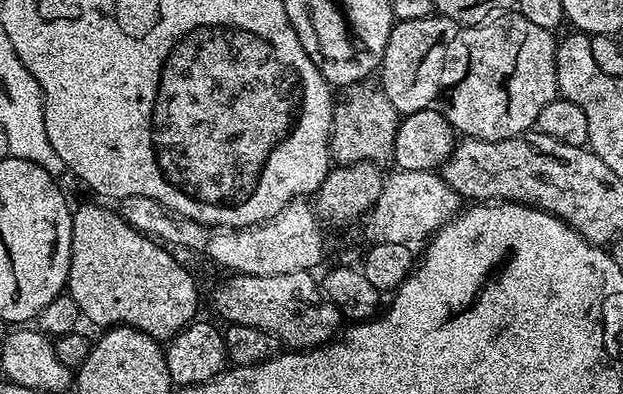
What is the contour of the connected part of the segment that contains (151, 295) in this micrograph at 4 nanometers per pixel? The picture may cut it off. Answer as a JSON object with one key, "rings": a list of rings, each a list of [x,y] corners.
{"rings":[[[76,209],[71,216],[71,270],[67,273],[66,289],[71,298],[77,300],[80,315],[95,326],[103,326],[99,328],[128,326],[140,330],[160,344],[174,338],[196,321],[199,290],[190,272],[162,249],[166,250],[158,241],[132,228],[114,209]]]}

